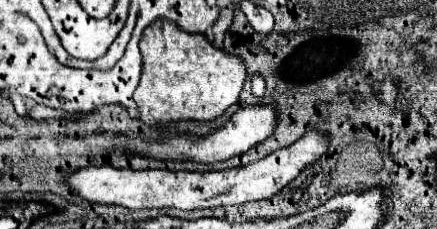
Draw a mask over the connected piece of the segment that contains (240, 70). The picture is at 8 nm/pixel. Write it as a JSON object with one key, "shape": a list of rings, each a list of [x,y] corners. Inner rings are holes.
{"shape":[[[156,20],[140,40],[142,78],[134,92],[144,124],[200,120],[208,122],[236,104],[246,82],[246,66],[238,54],[216,48],[204,34],[188,34],[176,22]]]}

